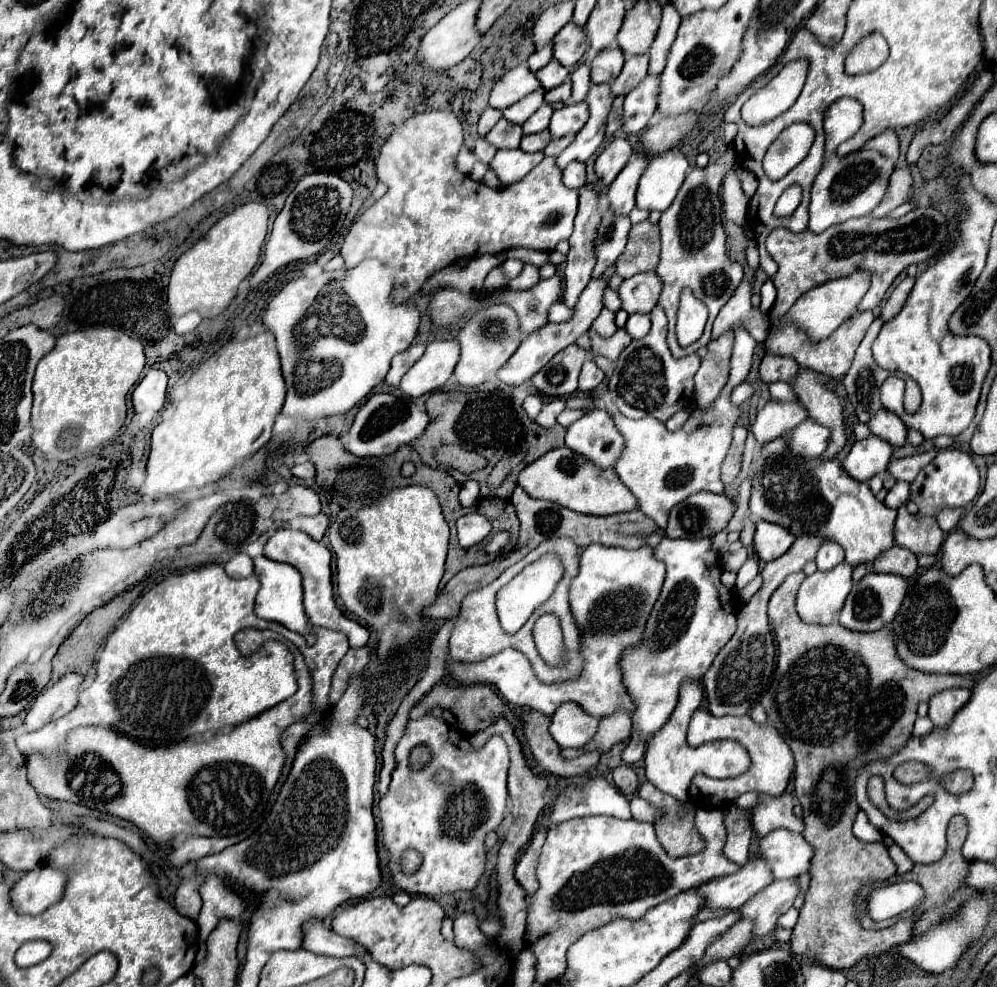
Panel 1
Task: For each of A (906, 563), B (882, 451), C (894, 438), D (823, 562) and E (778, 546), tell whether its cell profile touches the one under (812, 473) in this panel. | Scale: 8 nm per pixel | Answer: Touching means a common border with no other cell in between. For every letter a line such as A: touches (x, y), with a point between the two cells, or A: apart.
A: touches (881, 555)
B: touches (849, 474)
C: apart
D: touches (840, 545)
E: touches (779, 523)

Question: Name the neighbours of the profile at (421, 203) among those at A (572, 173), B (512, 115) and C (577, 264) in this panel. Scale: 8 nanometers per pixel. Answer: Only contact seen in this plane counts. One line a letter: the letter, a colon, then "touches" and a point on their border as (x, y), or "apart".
A: touches (565, 185)
B: apart
C: touches (575, 215)

